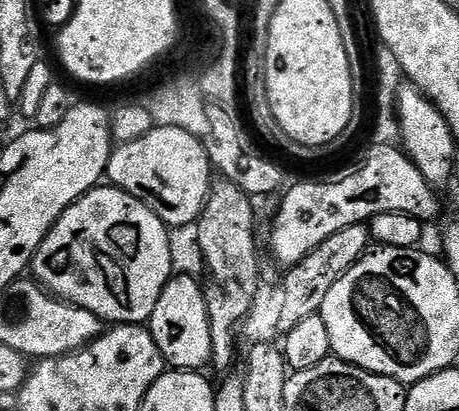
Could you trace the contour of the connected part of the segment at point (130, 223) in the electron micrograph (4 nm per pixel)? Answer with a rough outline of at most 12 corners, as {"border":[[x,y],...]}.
{"border":[[85,192],[33,279],[111,325],[150,319],[175,275],[165,222]]}

